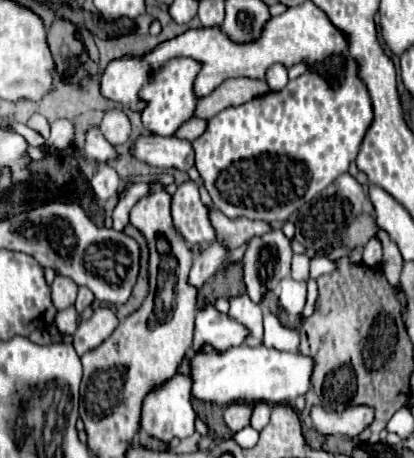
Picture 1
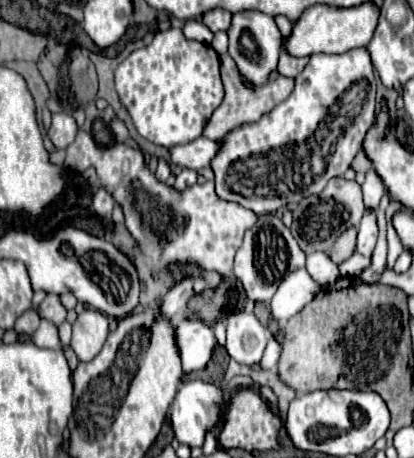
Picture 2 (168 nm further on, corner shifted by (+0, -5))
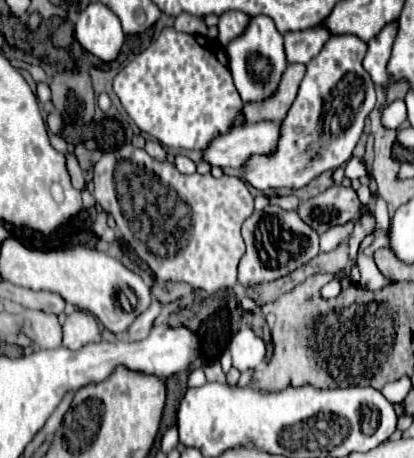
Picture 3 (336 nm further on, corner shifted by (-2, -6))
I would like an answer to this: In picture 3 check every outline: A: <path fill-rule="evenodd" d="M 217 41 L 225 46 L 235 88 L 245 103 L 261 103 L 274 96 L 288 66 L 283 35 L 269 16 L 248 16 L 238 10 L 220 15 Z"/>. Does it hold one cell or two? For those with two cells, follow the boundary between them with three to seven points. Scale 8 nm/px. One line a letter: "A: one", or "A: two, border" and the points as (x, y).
A: two, border (251, 17), (245, 29), (225, 46)

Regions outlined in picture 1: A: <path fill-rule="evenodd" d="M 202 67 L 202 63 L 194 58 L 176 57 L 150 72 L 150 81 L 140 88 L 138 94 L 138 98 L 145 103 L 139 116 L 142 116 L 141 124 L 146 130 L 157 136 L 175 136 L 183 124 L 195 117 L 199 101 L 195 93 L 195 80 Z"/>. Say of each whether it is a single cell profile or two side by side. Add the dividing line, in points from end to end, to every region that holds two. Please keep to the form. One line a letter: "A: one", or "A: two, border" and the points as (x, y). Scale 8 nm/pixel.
A: one

